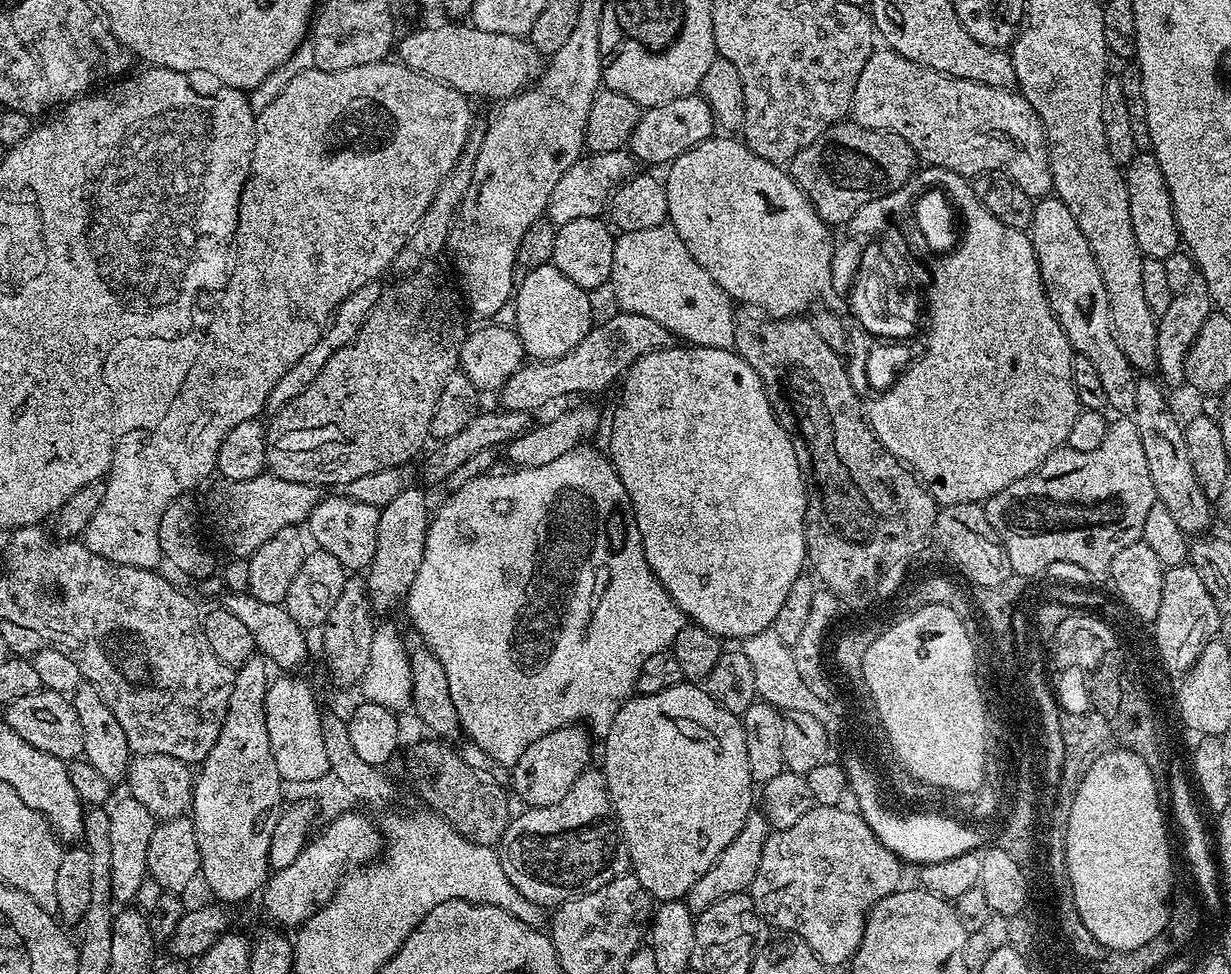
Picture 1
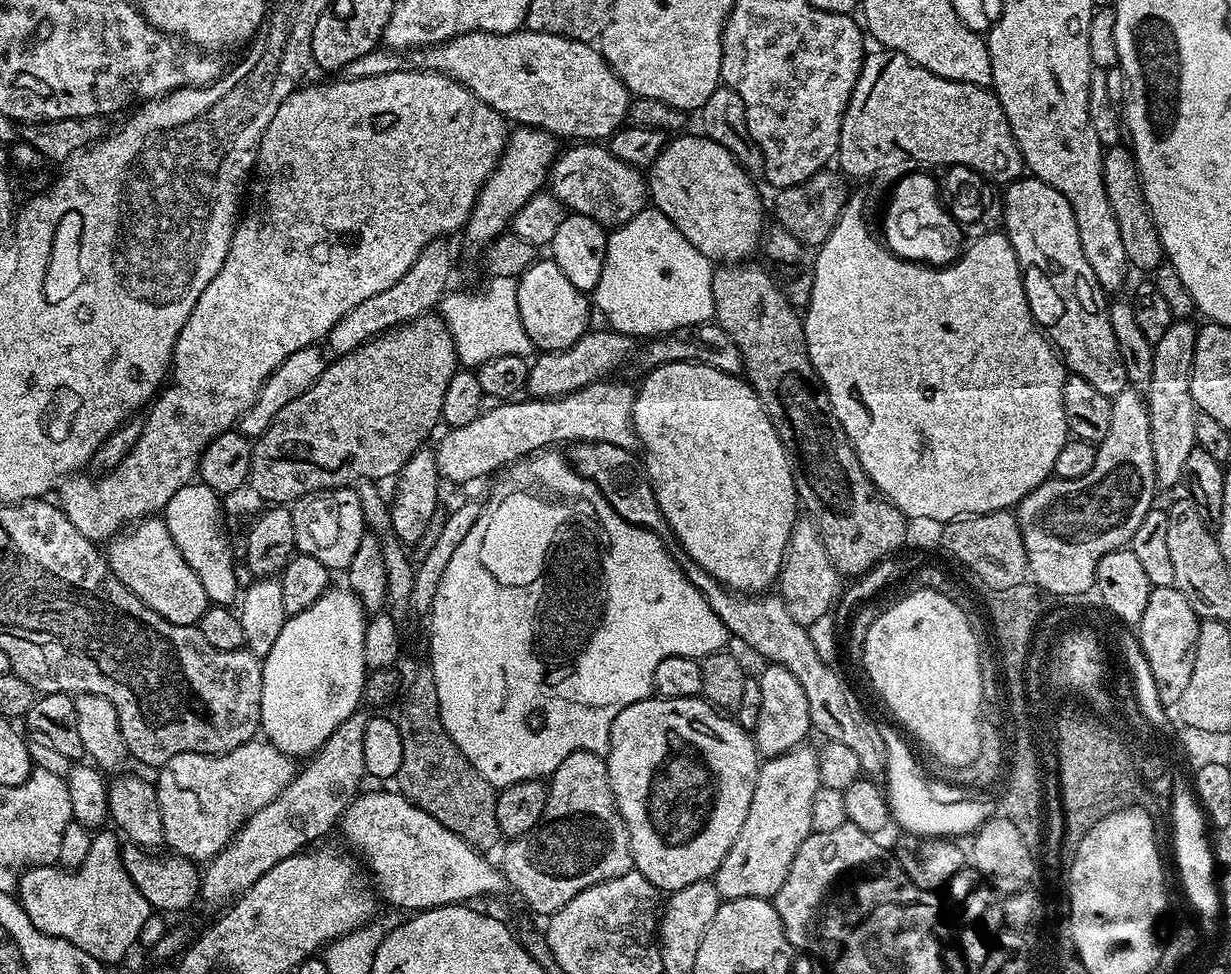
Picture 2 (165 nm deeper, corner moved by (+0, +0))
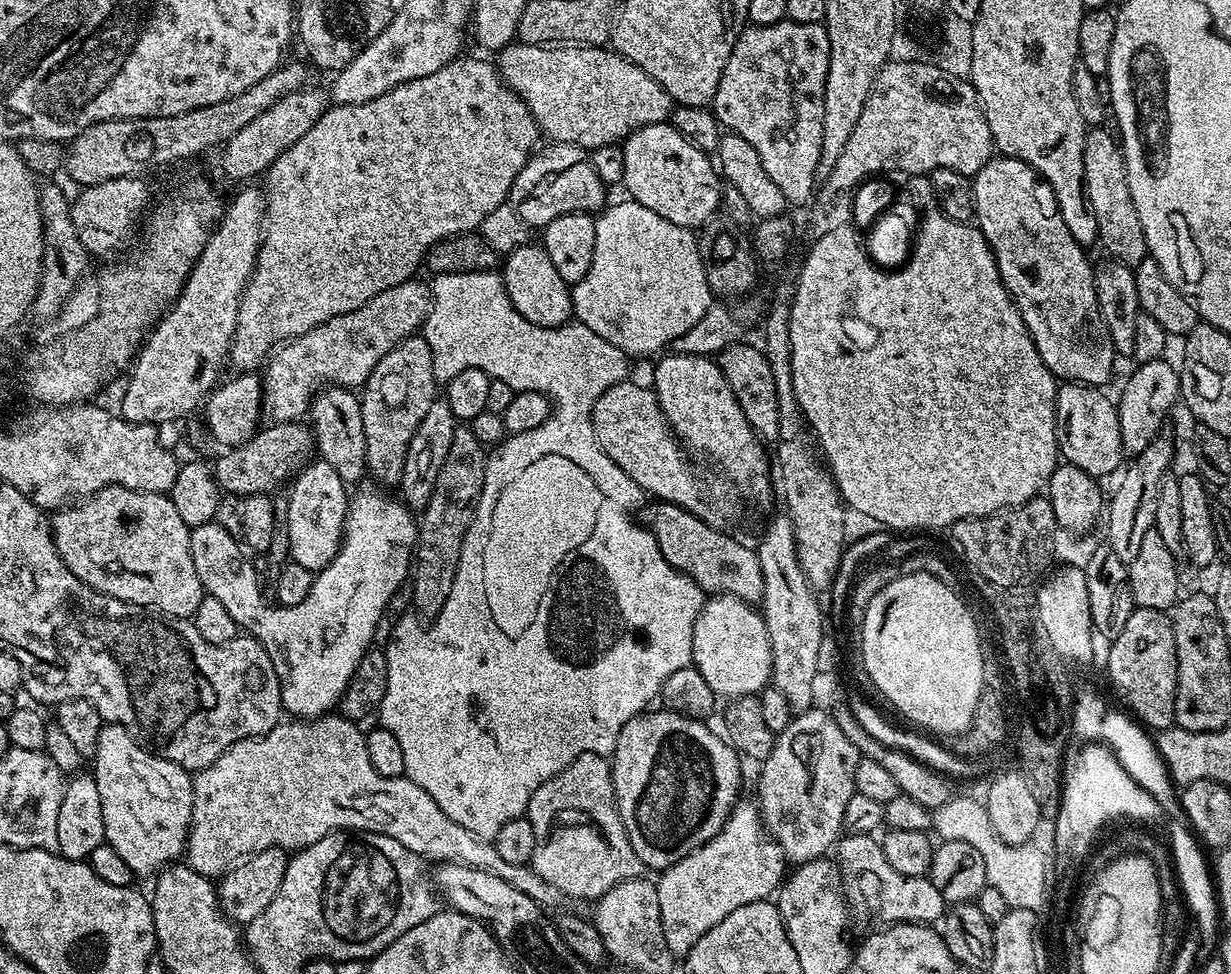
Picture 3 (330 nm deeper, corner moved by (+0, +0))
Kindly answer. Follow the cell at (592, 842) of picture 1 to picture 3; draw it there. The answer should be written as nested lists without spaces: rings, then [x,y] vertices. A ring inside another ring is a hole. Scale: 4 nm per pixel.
[[[587,752],[566,770],[554,774],[534,794],[528,803],[526,819],[530,826],[534,826],[534,854],[532,855],[531,868],[535,870],[550,886],[562,890],[562,894],[569,901],[590,900],[596,902],[612,887],[628,879],[638,879],[645,875],[644,863],[634,854],[634,846],[630,846],[630,838],[624,829],[620,811],[616,808],[616,795],[612,785],[612,765],[605,757]]]

